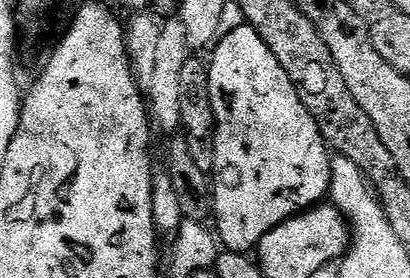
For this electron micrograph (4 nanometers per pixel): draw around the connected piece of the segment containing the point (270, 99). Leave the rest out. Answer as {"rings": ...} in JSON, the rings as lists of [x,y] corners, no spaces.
{"rings":[[[250,26],[236,28],[233,32],[225,31],[217,39],[214,47],[211,49],[212,60],[208,64],[208,77],[210,78],[210,102],[214,106],[216,115],[216,137],[214,138],[214,158],[216,166],[214,169],[214,187],[212,190],[212,199],[214,201],[214,223],[215,231],[218,233],[218,240],[221,245],[229,252],[251,253],[260,243],[260,239],[270,230],[274,230],[282,222],[286,222],[291,216],[299,216],[301,212],[307,212],[308,209],[317,207],[328,196],[328,187],[332,181],[332,156],[330,149],[324,142],[324,136],[318,130],[314,118],[306,110],[294,82],[282,70],[278,58],[270,50],[261,36]]]}

